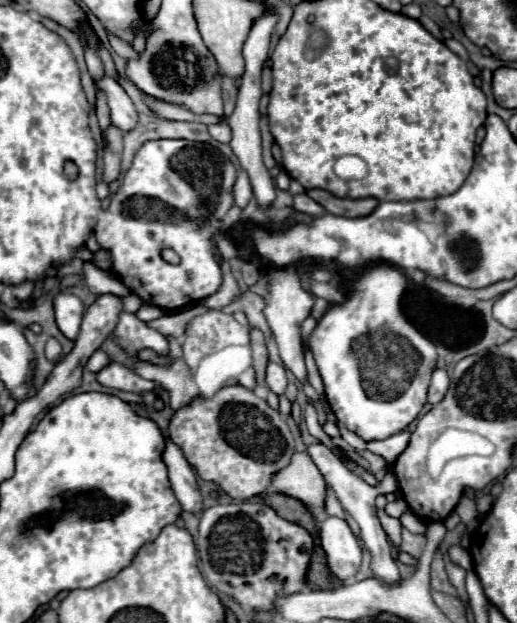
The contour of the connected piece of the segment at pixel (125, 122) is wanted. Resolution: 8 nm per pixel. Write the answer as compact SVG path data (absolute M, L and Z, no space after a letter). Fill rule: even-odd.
M102 77L94 83L96 89L104 91L106 95L106 103L110 107L110 121L112 125L120 127L122 131L130 131L136 127L138 123L138 111L134 109L132 99L126 95L126 91L120 87L118 81L114 81L112 77Z

